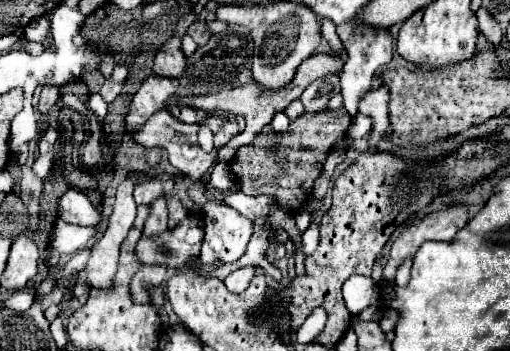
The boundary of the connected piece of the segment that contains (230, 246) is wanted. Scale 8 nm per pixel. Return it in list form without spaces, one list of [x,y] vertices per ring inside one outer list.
[[[194,186],[188,190],[190,198],[196,202],[196,204],[202,204],[202,212],[204,212],[204,230],[206,230],[206,236],[204,236],[204,242],[202,242],[202,250],[200,250],[200,260],[202,264],[228,264],[228,262],[236,262],[242,254],[244,254],[244,248],[246,248],[246,242],[250,240],[252,236],[252,220],[244,218],[238,210],[226,206],[226,204],[212,204],[206,200],[204,192]]]

